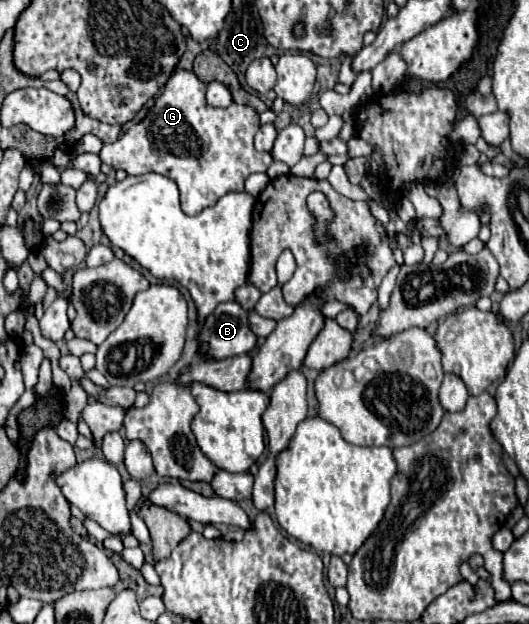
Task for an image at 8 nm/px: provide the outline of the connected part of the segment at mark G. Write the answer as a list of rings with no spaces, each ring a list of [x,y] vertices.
[[[176,69],[164,91],[154,99],[146,117],[120,135],[114,143],[104,143],[100,151],[102,163],[112,169],[124,169],[128,175],[160,173],[176,181],[180,187],[180,203],[186,215],[196,215],[206,207],[216,205],[216,201],[230,191],[244,191],[244,179],[250,173],[264,173],[272,163],[270,153],[260,153],[254,149],[254,135],[258,131],[258,113],[252,107],[232,103],[226,109],[216,109],[206,103],[206,85],[188,69]]]

